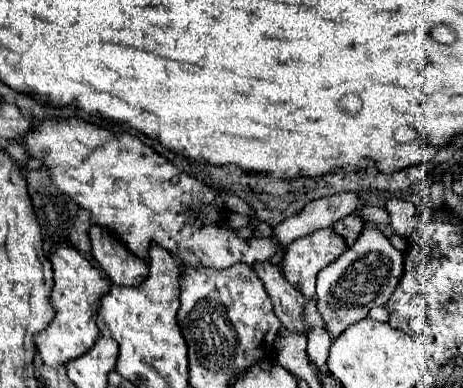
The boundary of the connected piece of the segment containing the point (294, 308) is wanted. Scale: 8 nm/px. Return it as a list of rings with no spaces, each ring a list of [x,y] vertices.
[[[255,262],[253,270],[261,278],[269,298],[273,300],[273,312],[281,324],[293,332],[307,332],[307,324],[301,320],[303,312],[303,294],[285,280],[281,270],[273,262]]]

